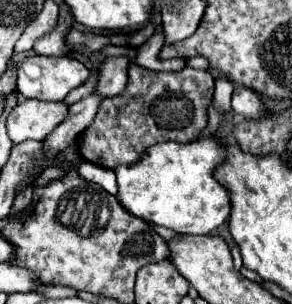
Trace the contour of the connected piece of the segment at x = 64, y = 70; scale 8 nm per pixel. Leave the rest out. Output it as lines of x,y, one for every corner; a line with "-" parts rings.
32,56
18,66
16,90
24,98
60,102
64,96
82,86
90,76
90,70
68,56

